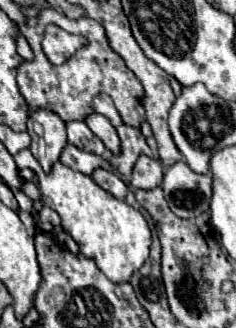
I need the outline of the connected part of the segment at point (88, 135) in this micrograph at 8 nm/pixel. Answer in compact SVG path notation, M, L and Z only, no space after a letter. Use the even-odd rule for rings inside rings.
M68 122L66 124L66 130L68 130L68 142L74 144L76 148L80 150L86 150L86 152L92 152L92 154L104 154L104 144L98 136L92 134L92 130L86 126L86 122Z

